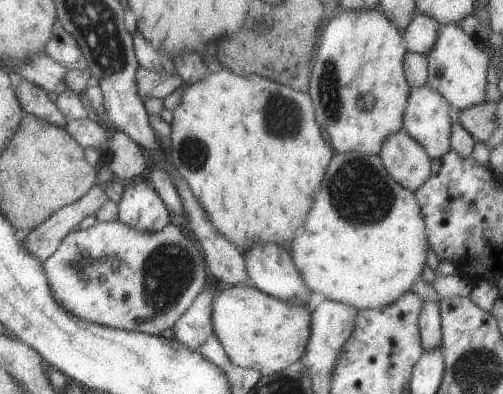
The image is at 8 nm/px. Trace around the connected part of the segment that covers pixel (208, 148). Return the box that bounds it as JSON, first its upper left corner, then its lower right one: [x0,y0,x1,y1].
[169,66,333,254]

